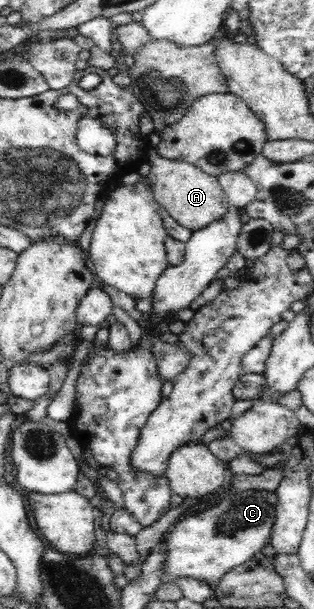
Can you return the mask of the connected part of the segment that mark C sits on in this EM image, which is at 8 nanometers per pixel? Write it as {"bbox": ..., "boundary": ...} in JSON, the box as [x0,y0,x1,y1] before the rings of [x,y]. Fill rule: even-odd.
{"bbox":[161,489,277,590],"boundary":[[[247,489],[230,495],[217,506],[177,521],[169,527],[169,535],[163,539],[165,565],[161,583],[174,584],[177,578],[191,577],[207,582],[215,590],[223,575],[249,561],[269,543],[277,503],[273,491]]]}

